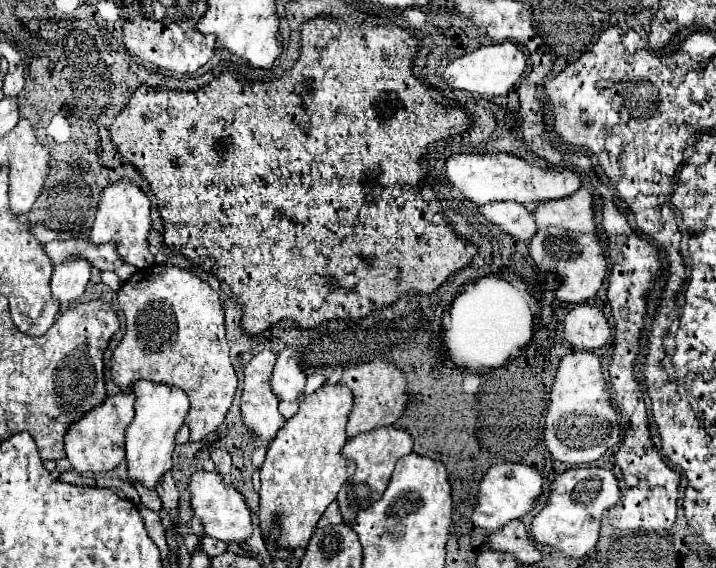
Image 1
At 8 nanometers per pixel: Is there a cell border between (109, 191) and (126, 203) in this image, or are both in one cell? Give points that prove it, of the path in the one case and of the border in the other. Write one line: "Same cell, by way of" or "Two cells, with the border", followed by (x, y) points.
Same cell, by way of (117, 195)

